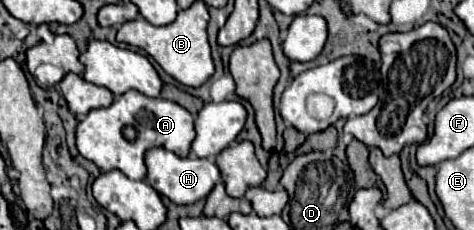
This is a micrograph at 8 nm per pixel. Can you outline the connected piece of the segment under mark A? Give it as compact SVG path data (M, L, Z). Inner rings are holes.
M127 91L119 95L111 107L107 109L95 109L89 111L89 115L77 125L77 149L79 153L93 161L99 169L111 171L119 169L129 179L145 179L147 167L145 167L145 153L153 147L163 147L167 151L173 151L179 157L187 157L191 143L195 139L195 119L189 111L183 111L177 103L171 103L163 97L147 97L139 95L139 91ZM123 127L135 127L137 137L135 141L129 141L123 137Z

